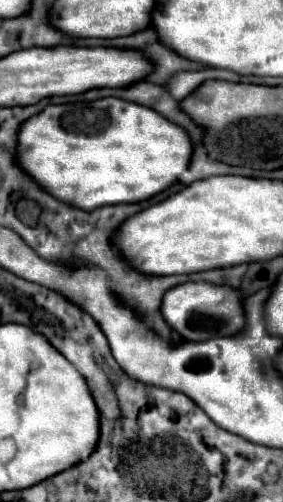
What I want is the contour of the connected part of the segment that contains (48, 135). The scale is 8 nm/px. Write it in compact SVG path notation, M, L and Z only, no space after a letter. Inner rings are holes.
M104 97L92 103L48 105L40 115L30 117L22 125L18 141L18 165L26 169L26 173L30 173L50 195L80 209L146 201L174 185L188 169L194 153L192 139L180 125L150 107L118 97Z

